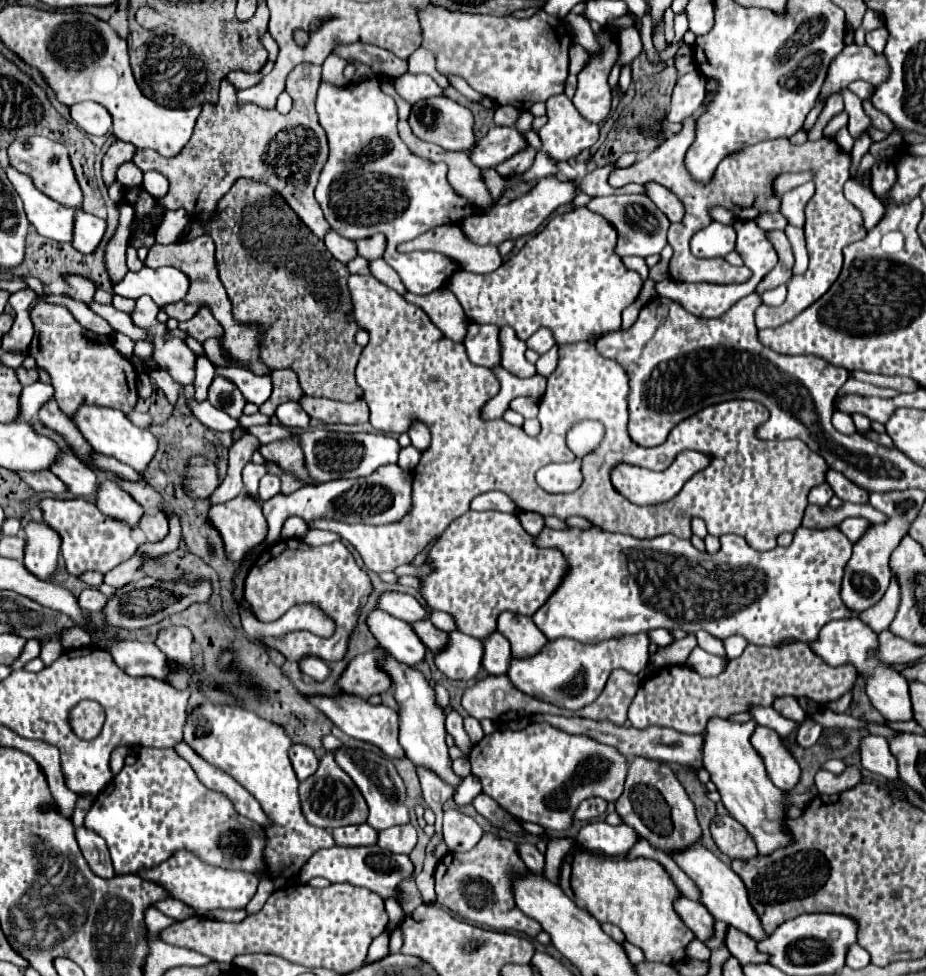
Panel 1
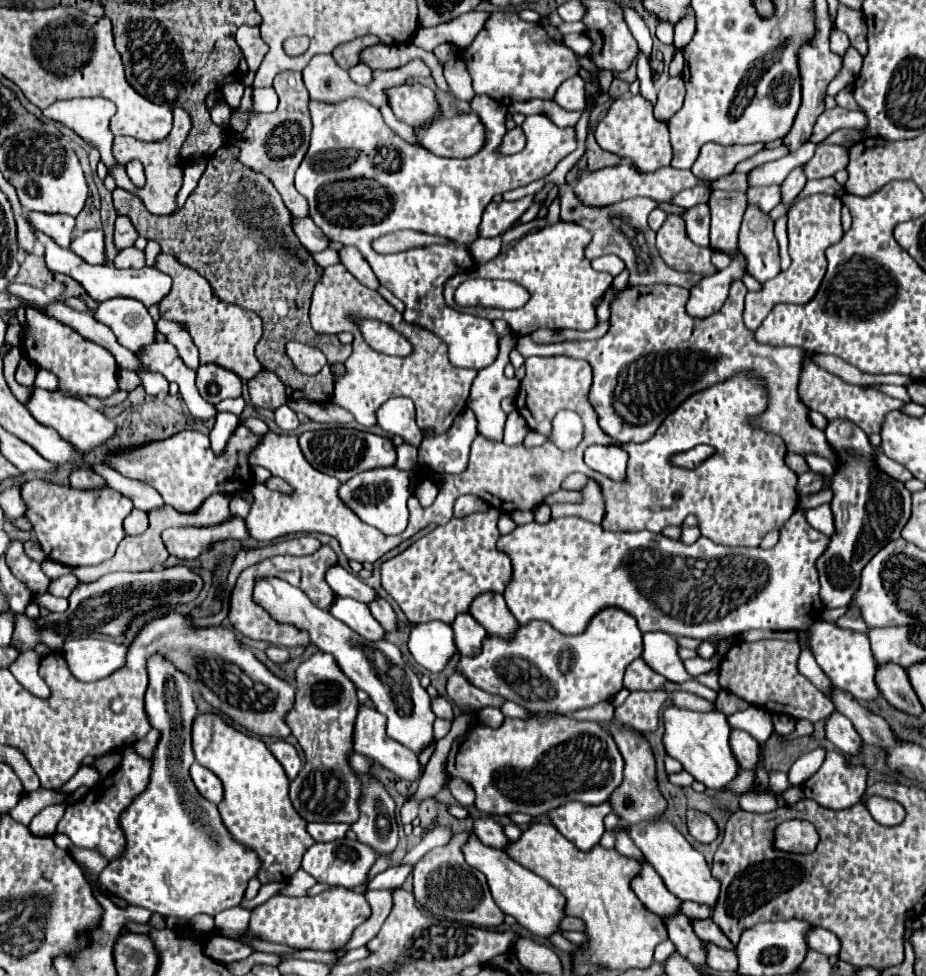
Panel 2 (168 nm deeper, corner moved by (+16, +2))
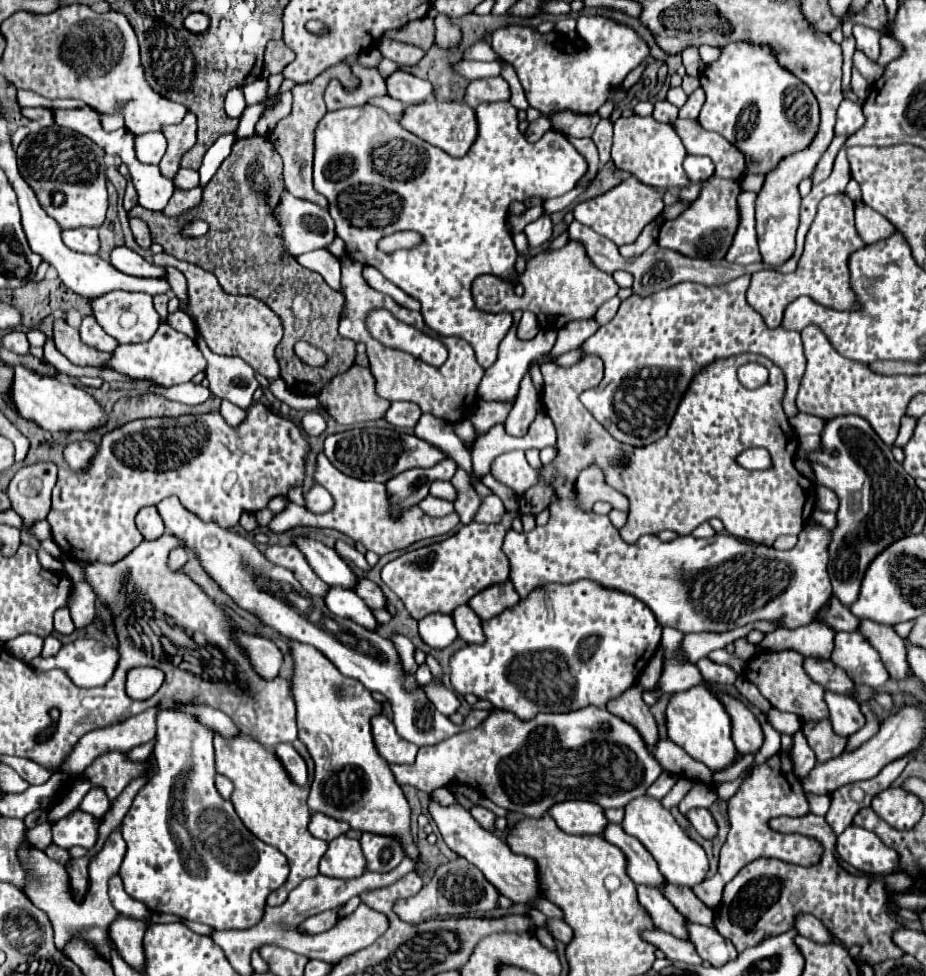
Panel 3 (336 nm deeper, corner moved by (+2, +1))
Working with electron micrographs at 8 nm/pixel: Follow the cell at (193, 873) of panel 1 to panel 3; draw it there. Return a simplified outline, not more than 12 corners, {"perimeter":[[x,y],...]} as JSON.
{"perimeter":[[156,714],[122,820],[124,890],[214,930],[260,922],[288,862],[214,788],[212,730]]}

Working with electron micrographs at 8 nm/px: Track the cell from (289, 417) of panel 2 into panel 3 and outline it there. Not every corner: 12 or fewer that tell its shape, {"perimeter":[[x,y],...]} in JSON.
{"perimeter":[[306,412],[302,430],[308,436],[318,436],[326,428],[322,414]]}

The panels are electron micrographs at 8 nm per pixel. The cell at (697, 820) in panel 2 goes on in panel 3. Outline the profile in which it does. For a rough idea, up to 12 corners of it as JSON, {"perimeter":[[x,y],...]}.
{"perimeter":[[696,808],[686,814],[696,832],[712,840],[718,824],[710,810]]}

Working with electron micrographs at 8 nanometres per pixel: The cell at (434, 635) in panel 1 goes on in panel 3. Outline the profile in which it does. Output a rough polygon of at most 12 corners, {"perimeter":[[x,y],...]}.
{"perimeter":[[358,578],[354,592],[374,610],[386,610],[382,588]]}

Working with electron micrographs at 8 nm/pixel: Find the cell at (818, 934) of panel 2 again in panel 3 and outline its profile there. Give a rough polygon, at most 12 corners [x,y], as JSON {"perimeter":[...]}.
{"perimeter":[[812,914],[798,916],[798,934],[828,944],[834,936]]}

